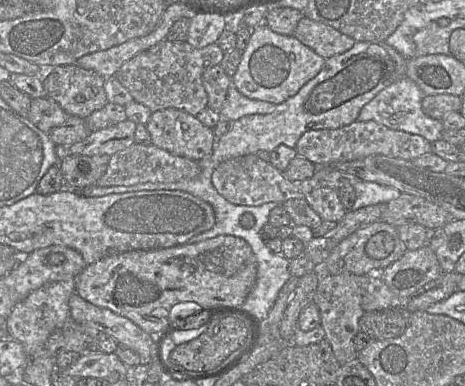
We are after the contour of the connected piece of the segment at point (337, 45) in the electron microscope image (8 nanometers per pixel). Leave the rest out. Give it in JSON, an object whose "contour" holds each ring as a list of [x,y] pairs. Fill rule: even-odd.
{"contour":[[[306,16],[299,21],[293,36],[325,59],[346,52],[356,43],[352,37]]]}

